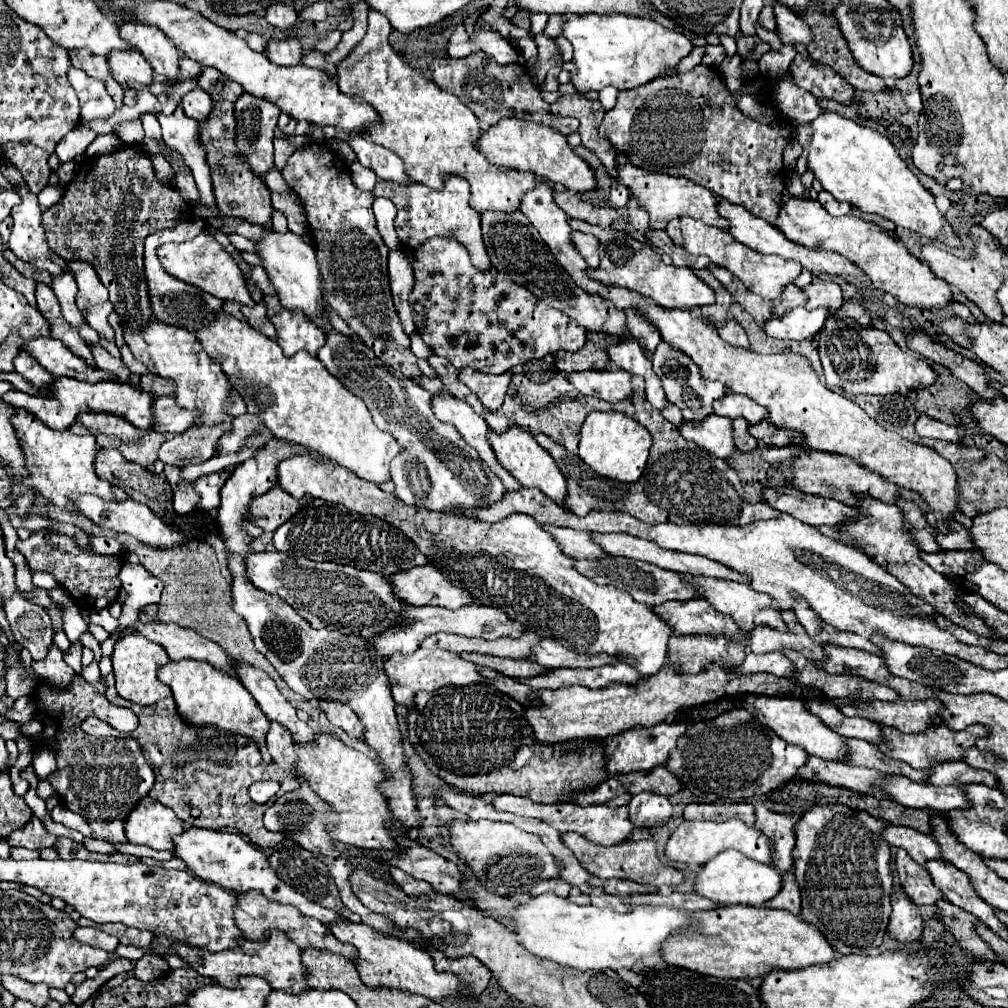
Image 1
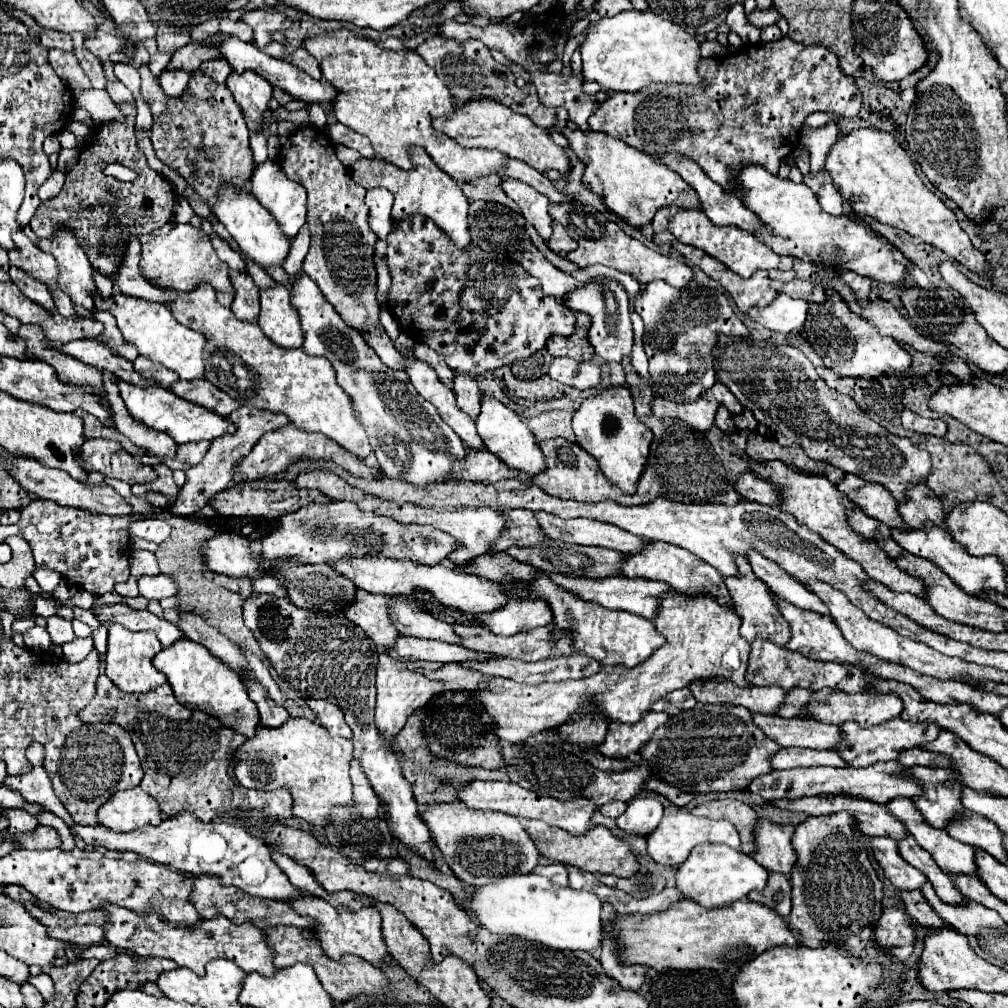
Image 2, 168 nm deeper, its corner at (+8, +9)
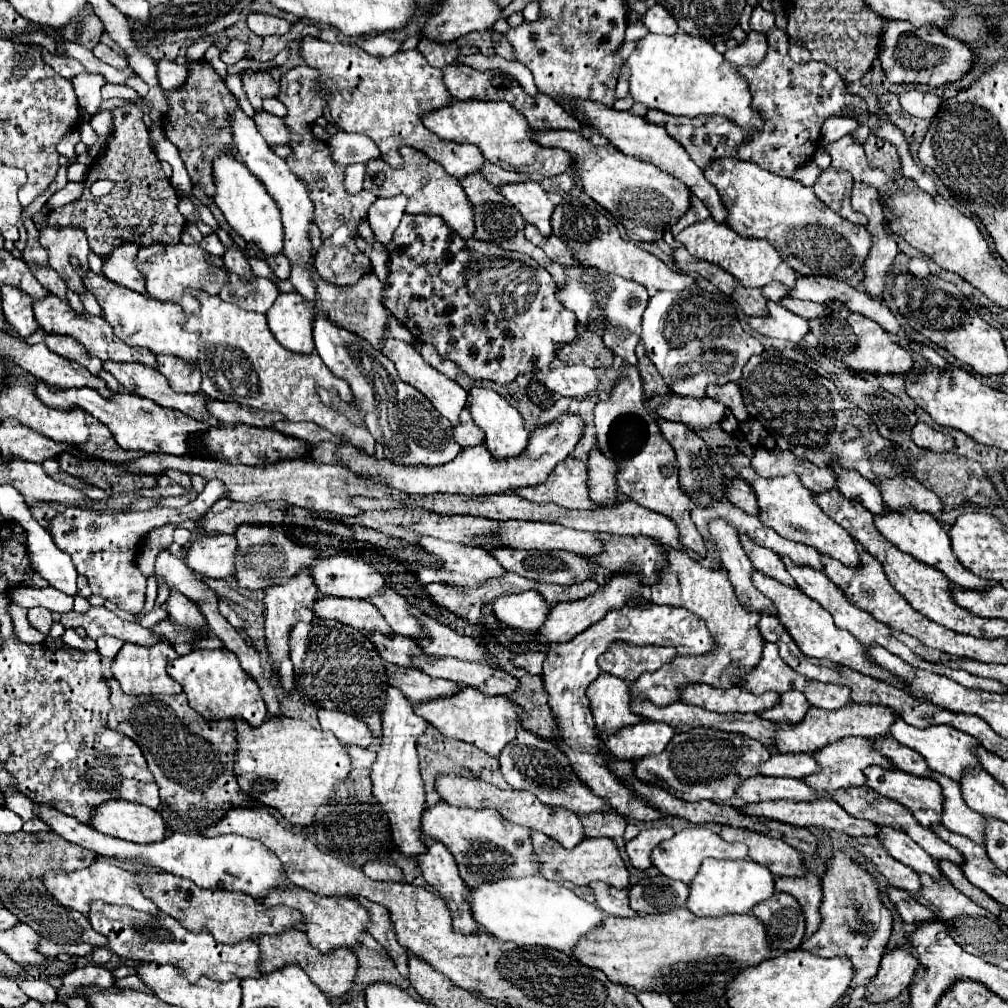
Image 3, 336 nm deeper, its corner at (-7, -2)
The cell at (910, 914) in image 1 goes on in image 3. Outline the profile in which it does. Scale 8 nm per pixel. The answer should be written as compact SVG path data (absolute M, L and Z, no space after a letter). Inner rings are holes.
M893 947L885 951L879 973L867 985L867 1001L881 1003L903 993L913 983L917 967L919 959L915 959L903 947Z

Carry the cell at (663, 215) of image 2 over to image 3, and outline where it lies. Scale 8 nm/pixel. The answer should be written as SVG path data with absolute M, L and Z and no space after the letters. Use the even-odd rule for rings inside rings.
M693 195L693 197L691 197L691 209L689 209L689 213L683 215L683 219L673 227L673 231L679 233L679 231L685 229L687 225L693 225L693 223L697 223L697 221L703 221L703 219L707 219L707 217L709 217L707 207L703 205L703 201L699 201L699 199Z

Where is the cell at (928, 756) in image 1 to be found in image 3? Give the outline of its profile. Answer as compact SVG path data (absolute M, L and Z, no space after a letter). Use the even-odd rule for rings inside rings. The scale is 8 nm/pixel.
M845 737L837 743L823 747L813 757L815 757L815 761L819 761L821 771L815 773L815 775L809 775L805 781L811 787L815 787L817 791L837 791L837 789L863 785L865 783L863 771L871 765L879 765L883 769L893 769L893 763L875 749L875 739L867 739L867 737Z

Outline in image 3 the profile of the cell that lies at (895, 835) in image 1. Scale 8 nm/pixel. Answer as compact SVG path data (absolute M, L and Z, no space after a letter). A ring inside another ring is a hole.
M819 799L815 803L795 803L795 801L763 801L763 803L751 803L741 807L743 813L747 815L757 815L757 817L767 817L773 821L781 821L781 823L789 823L795 827L823 827L823 829L831 829L837 833L845 833L849 837L877 837L879 835L879 827L871 821L863 821L857 819L853 815L849 815L839 803L835 801L827 801L827 799Z

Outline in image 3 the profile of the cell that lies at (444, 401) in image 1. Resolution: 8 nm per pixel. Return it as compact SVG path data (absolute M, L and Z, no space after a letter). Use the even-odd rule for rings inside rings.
M389 337L389 339L383 341L381 347L383 347L383 349L381 349L383 355L387 355L387 357L395 363L395 369L399 371L399 377L401 377L405 383L409 383L409 385L413 385L415 389L419 389L419 391L433 403L433 407L435 407L443 417L447 417L453 425L459 423L459 411L467 405L467 391L465 391L463 387L459 387L455 381L447 379L443 373L439 373L437 369L433 369L433 367L421 357L421 353L419 353L413 345L405 343L405 341L397 341L397 339Z

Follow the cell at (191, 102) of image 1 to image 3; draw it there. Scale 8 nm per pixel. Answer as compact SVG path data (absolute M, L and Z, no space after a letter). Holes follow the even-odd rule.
M159 61L157 63L159 71L159 85L165 89L165 91L175 91L179 87L183 87L183 83L187 81L187 67L185 65L179 65L179 63L173 63L173 61Z

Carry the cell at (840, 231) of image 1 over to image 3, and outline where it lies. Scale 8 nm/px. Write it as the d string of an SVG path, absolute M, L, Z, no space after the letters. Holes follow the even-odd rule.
M721 159L705 169L729 211L727 225L743 237L767 239L797 273L827 275L859 287L865 273L863 261L873 245L871 233L863 225L841 219L819 201L813 187L795 179L775 175L755 163L739 159Z

